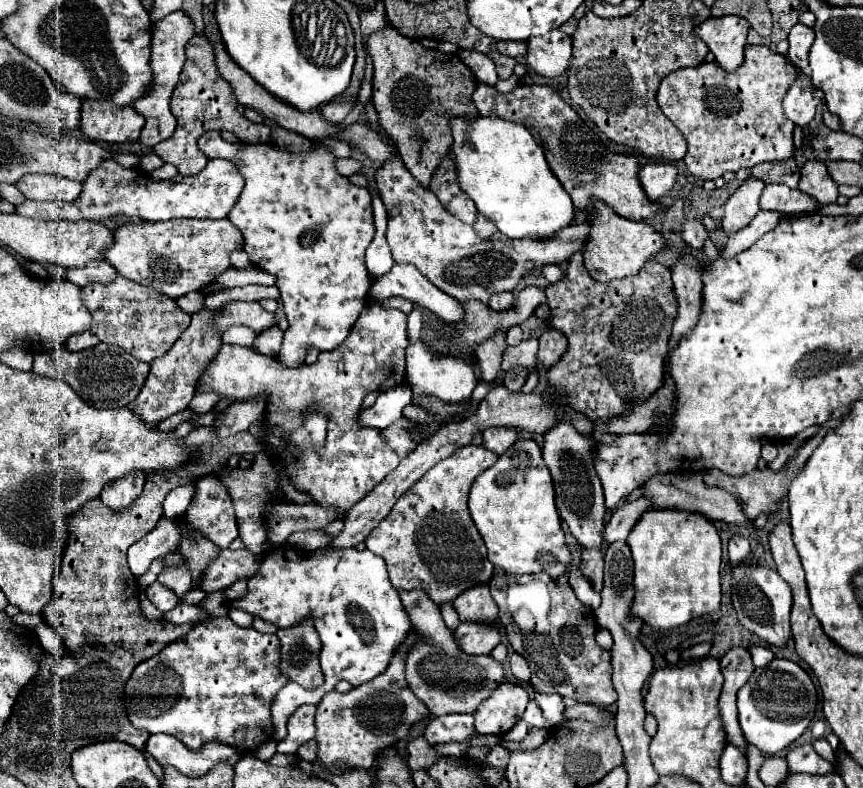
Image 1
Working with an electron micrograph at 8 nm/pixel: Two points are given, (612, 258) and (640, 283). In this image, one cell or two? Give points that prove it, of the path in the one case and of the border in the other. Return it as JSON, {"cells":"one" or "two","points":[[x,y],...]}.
{"cells":"two","points":[[582,252],[587,272],[595,280],[602,283],[610,282],[615,278],[626,278],[627,276],[638,274],[643,264],[647,260],[652,259]]}

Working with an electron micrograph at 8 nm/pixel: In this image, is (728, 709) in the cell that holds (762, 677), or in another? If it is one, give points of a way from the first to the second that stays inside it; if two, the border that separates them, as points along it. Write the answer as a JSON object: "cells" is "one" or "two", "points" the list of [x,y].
{"cells":"two","points":[[748,743],[739,724],[738,693],[745,685],[745,682],[749,680],[756,667]]}

